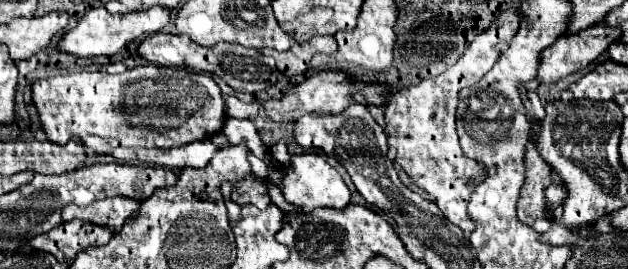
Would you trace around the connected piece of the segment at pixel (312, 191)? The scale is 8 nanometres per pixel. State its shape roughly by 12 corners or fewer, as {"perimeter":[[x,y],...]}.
{"perimeter":[[290,155],[284,197],[306,213],[344,209],[350,191],[320,155]]}

